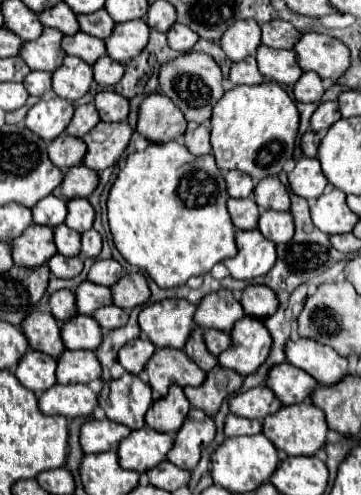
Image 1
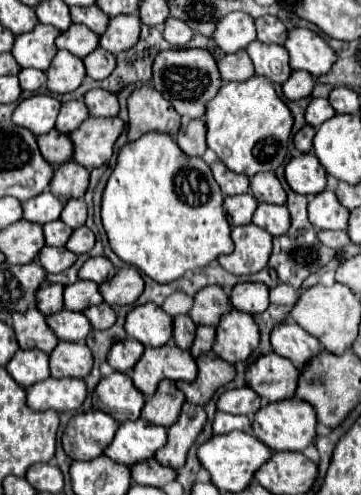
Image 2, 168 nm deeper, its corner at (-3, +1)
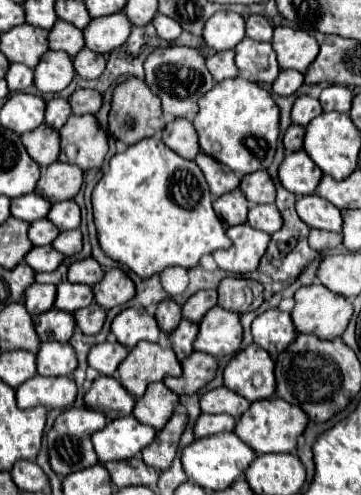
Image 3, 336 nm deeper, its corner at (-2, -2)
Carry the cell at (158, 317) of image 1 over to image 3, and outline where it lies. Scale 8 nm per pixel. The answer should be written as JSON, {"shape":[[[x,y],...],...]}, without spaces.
{"shape":[[[126,307],[112,321],[112,333],[118,343],[132,349],[140,341],[158,341],[160,329],[156,319],[144,307]]]}

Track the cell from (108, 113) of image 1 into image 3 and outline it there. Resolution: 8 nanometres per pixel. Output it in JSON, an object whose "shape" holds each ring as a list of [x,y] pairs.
{"shape":[[[78,89],[70,95],[68,101],[72,105],[74,115],[86,115],[86,113],[94,115],[102,105],[102,95],[92,89]]]}

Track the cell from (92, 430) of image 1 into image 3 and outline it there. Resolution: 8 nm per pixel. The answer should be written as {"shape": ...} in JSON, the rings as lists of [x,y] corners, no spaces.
{"shape":[[[70,407],[66,411],[62,411],[52,429],[46,433],[46,441],[48,441],[48,463],[50,463],[50,469],[64,477],[64,475],[70,475],[78,469],[86,469],[86,467],[92,467],[98,457],[94,453],[94,447],[92,447],[92,433],[94,431],[100,431],[102,427],[106,425],[106,417],[100,413],[100,411],[94,411],[94,409],[88,409],[88,407]]]}

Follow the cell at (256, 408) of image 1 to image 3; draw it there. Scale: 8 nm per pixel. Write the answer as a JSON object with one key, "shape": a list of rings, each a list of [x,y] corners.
{"shape":[[[218,387],[212,391],[206,391],[200,397],[200,409],[202,413],[226,413],[232,417],[240,417],[246,407],[250,407],[250,401],[240,397],[238,393],[230,391],[228,387]]]}

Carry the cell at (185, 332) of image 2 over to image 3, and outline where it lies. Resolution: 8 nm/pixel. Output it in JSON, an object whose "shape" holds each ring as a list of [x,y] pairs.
{"shape":[[[164,299],[164,301],[158,303],[154,317],[156,317],[156,321],[158,321],[158,327],[160,327],[164,333],[170,333],[170,331],[174,331],[174,327],[178,327],[178,321],[182,319],[180,309],[182,309],[182,307],[180,307],[176,301],[172,301],[172,299]]]}

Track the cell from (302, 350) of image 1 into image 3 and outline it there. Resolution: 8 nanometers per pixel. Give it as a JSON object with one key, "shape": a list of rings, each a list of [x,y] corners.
{"shape":[[[268,309],[252,321],[254,343],[266,349],[272,357],[284,351],[296,339],[296,335],[298,333],[294,329],[290,313],[280,309]]]}

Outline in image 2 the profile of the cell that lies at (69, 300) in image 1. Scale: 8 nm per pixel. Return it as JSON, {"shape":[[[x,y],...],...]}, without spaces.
{"shape":[[[43,284],[37,292],[37,308],[49,316],[65,308],[63,304],[63,286],[61,284]]]}

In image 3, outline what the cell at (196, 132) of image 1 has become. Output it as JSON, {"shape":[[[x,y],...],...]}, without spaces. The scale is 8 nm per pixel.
{"shape":[[[174,119],[166,123],[162,131],[162,141],[184,159],[194,159],[200,151],[196,129],[188,119]]]}

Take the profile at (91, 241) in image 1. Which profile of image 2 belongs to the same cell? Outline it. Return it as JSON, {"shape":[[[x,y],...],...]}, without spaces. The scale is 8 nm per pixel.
{"shape":[[[87,226],[77,228],[77,230],[73,232],[73,236],[69,238],[69,242],[67,242],[67,248],[69,248],[71,252],[75,252],[75,254],[85,254],[85,252],[89,252],[93,246],[95,246],[95,234],[93,234]]]}

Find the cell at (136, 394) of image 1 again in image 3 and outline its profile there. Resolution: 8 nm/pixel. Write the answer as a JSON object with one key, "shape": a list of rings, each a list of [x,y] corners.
{"shape":[[[98,375],[92,381],[92,387],[84,395],[84,403],[90,409],[102,411],[108,421],[116,417],[126,417],[132,413],[134,397],[122,387],[122,383],[114,377]]]}

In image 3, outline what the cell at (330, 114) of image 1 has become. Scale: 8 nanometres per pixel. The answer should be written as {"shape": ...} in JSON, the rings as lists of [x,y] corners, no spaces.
{"shape":[[[300,95],[292,107],[292,123],[296,125],[308,125],[316,115],[322,113],[320,101],[310,95]]]}

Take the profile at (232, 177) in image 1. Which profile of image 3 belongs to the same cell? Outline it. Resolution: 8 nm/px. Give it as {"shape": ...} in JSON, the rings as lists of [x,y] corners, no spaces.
{"shape":[[[200,151],[194,161],[196,161],[198,167],[202,169],[202,173],[204,173],[204,177],[206,177],[206,181],[208,181],[210,191],[212,191],[214,197],[220,197],[220,195],[224,195],[224,193],[230,193],[230,191],[234,191],[234,189],[240,185],[240,177],[238,177],[234,171],[230,171],[230,169],[228,169],[226,165],[222,165],[222,163],[214,161],[214,159],[208,157],[206,153]]]}

